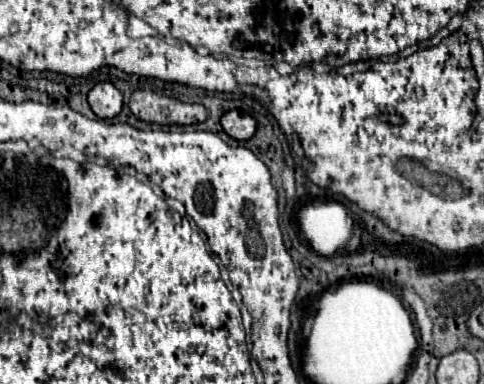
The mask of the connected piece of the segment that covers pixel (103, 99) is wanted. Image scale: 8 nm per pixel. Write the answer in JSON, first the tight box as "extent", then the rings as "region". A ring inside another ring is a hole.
{"extent":[89,82,123,118],"region":[[[101,82],[89,92],[89,106],[97,118],[115,118],[123,108],[123,94],[113,84]]]}

